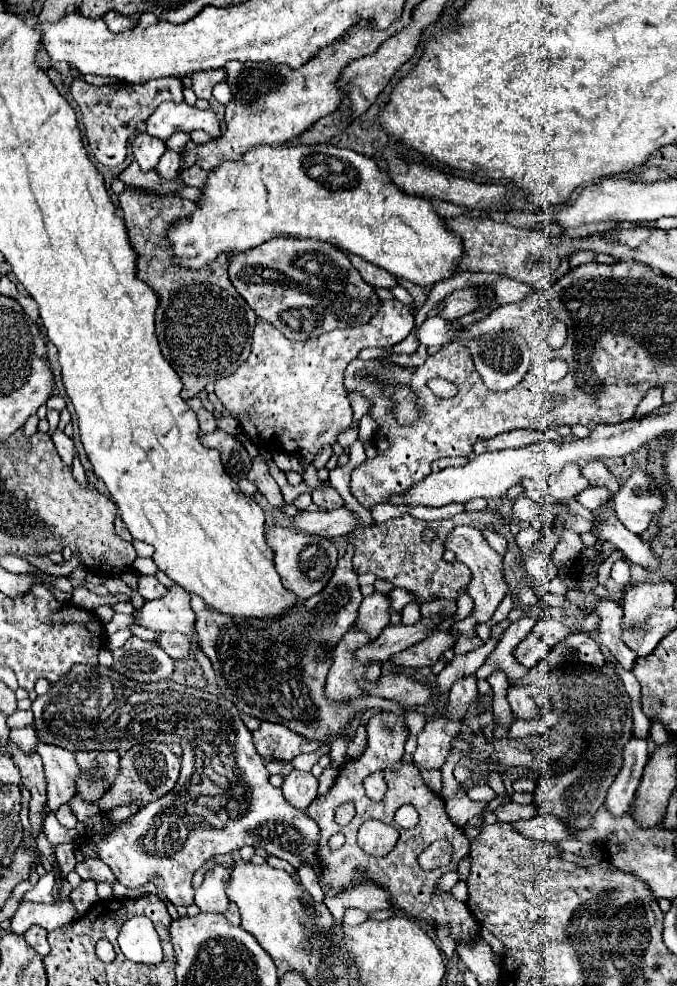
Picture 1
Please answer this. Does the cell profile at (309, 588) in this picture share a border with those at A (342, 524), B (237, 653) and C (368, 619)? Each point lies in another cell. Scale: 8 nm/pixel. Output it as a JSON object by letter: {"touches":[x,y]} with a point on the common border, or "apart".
{"A":{"touches":[311,534]},"B":{"touches":[334,570]},"C":"apart"}

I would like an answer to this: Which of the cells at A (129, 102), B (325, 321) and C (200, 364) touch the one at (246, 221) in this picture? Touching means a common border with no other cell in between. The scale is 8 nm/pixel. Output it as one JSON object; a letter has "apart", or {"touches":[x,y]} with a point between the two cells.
{"A":"apart","B":{"touches":[292,237]},"C":{"touches":[171,245]}}

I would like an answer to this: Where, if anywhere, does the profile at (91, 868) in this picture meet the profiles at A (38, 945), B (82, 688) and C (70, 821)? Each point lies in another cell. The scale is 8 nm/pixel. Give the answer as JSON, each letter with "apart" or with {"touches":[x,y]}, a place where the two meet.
{"A":"apart","B":{"touches":[108,867]},"C":"apart"}

